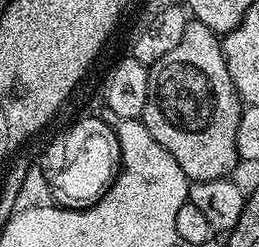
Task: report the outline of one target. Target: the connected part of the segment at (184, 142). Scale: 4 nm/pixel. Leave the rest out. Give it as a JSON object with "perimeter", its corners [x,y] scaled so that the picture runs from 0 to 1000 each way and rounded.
{"perimeter":[[[730,81],[687,190],[672,190],[672,206],[653,206],[645,223],[625,223],[610,255],[579,267],[571,332],[579,368],[548,478],[556,510],[610,579],[625,579],[625,595],[641,595],[641,611],[656,611],[656,628],[672,628],[687,676],[703,676],[730,737],[884,713],[900,696],[892,684],[919,668],[911,567],[934,413],[888,320],[865,190],[842,138],[795,109],[795,93]]]}

